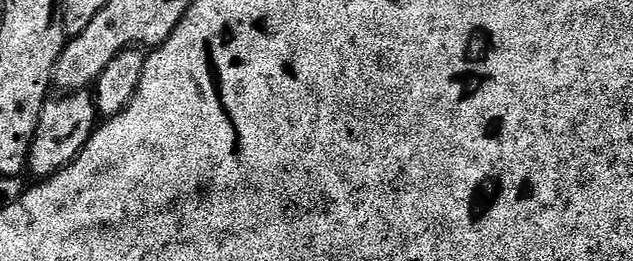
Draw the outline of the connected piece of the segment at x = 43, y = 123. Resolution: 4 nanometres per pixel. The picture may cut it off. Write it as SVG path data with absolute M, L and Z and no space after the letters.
M91 89L74 90L56 97L44 103L38 116L38 128L34 132L34 140L30 144L26 170L29 175L32 173L36 177L33 179L36 180L57 174L59 170L66 168L66 164L73 162L98 125L96 99Z

